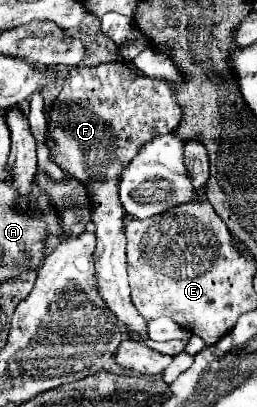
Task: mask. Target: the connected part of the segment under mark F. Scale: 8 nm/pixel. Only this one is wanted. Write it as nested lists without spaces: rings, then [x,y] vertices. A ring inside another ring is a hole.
[[[107,62],[99,66],[83,66],[83,68],[73,68],[63,84],[63,90],[59,96],[53,100],[53,112],[49,114],[49,134],[53,136],[53,152],[51,160],[63,168],[69,176],[79,180],[87,196],[91,200],[91,218],[95,224],[95,236],[97,236],[97,246],[95,246],[95,272],[97,272],[97,288],[105,304],[115,312],[119,322],[131,332],[137,332],[143,340],[147,340],[147,322],[145,318],[133,308],[131,302],[131,292],[129,292],[129,282],[127,282],[127,270],[125,270],[125,210],[121,208],[119,200],[119,180],[123,168],[141,152],[141,146],[145,146],[153,136],[163,136],[171,134],[177,124],[181,122],[181,106],[177,104],[173,96],[173,88],[159,78],[151,78],[145,74],[139,74],[137,70],[129,68],[127,64],[121,62]]]

